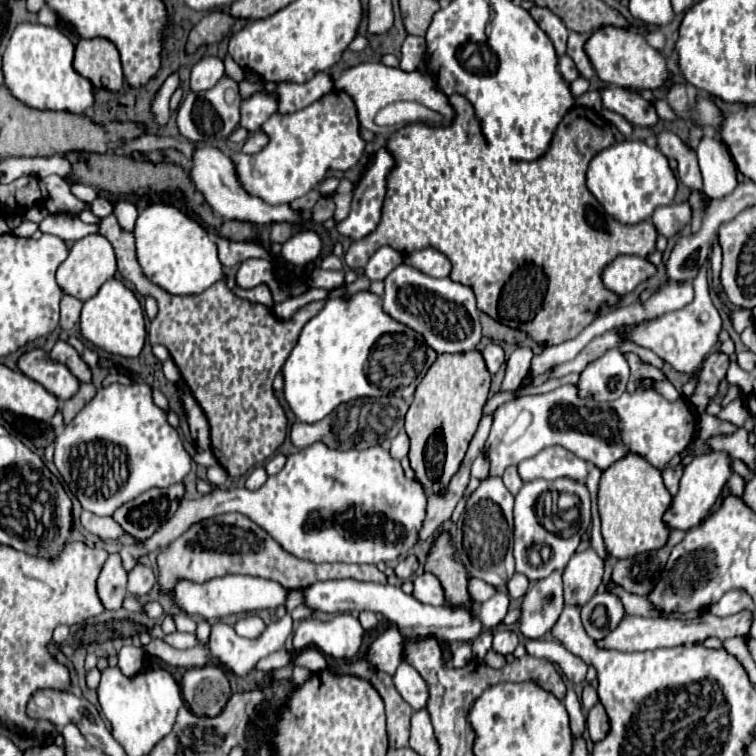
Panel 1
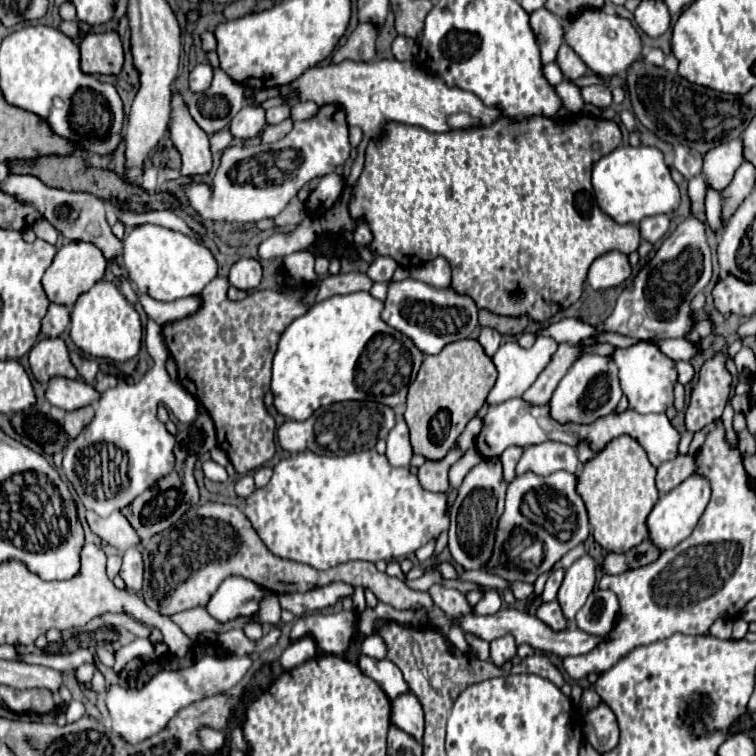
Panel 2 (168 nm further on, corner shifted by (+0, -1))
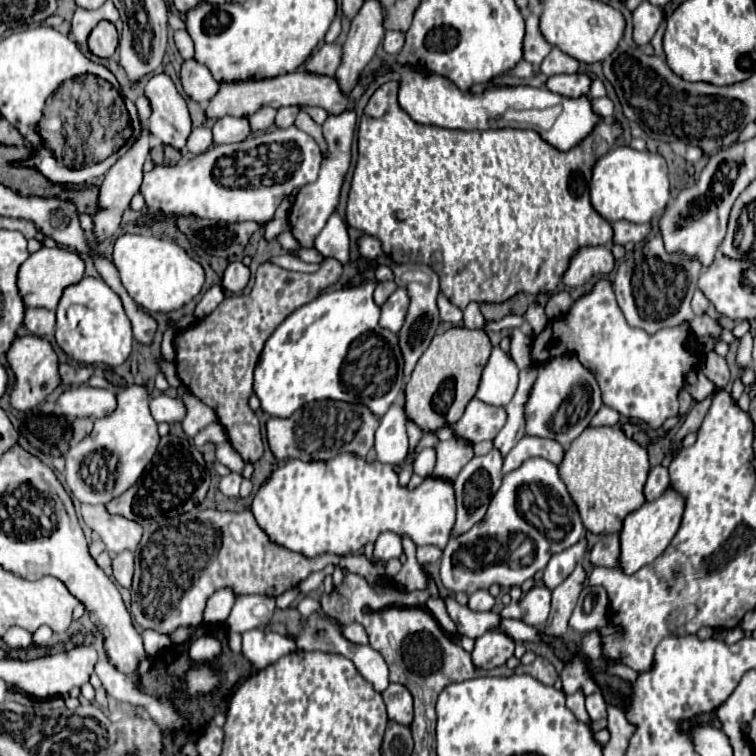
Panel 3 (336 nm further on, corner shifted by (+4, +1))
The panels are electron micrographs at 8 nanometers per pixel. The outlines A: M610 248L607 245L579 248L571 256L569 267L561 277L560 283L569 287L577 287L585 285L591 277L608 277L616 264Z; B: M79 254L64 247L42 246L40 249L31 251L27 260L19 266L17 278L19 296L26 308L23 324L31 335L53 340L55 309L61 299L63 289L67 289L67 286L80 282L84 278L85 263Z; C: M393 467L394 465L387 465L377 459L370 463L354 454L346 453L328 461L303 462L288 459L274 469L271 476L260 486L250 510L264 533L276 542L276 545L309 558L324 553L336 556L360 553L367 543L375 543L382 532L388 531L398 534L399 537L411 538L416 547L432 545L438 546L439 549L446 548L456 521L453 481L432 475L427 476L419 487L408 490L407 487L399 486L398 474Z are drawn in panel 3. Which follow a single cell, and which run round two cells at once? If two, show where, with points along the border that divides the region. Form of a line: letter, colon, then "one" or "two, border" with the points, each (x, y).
A: one
B: two, border (26, 309), (28, 307), (47, 307), (54, 311)
C: one

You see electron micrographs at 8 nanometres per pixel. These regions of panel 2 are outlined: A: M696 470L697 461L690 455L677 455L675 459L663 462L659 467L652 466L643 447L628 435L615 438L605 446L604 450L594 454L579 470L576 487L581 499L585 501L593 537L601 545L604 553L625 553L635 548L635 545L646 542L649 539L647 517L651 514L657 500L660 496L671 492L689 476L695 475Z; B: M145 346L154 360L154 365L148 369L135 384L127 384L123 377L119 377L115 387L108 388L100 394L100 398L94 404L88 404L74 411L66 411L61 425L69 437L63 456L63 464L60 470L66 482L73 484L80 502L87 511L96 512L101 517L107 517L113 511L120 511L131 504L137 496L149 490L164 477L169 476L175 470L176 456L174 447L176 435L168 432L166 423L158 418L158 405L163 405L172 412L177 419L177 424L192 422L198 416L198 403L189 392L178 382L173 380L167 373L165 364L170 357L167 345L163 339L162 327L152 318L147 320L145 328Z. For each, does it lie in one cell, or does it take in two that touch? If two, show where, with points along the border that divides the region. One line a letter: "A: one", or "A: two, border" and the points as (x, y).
A: two, border (656, 467), (655, 487), (660, 495)
B: two, border (93, 404), (91, 419), (75, 437), (69, 438)

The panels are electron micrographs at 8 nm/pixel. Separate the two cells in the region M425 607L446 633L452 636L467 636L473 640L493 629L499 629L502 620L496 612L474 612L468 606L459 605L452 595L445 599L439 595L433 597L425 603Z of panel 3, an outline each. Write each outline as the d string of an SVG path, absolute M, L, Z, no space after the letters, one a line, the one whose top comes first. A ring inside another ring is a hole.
M439 595L429 599L425 603L425 607L428 608L429 612L433 614L434 618L439 621L439 625L443 627L443 630L446 633L457 636L457 628L455 622L452 622L452 619L449 617L449 613L447 613L445 600L440 598Z
M452 595L444 600L447 613L452 622L455 622L457 636L467 636L476 640L486 632L499 629L502 618L496 612L474 612L468 606L459 605Z

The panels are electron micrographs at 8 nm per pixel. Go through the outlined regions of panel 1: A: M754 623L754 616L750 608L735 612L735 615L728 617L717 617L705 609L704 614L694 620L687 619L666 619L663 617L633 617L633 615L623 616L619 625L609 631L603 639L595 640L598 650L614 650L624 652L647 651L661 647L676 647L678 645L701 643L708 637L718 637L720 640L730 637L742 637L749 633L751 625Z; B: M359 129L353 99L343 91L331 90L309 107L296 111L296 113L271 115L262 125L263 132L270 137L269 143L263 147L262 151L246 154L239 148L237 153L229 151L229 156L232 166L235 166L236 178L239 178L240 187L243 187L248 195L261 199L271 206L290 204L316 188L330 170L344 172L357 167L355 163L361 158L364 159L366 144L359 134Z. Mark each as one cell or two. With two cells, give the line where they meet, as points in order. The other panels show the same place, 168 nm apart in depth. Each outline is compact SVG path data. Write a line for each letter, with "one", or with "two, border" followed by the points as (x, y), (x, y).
A: one
B: one

